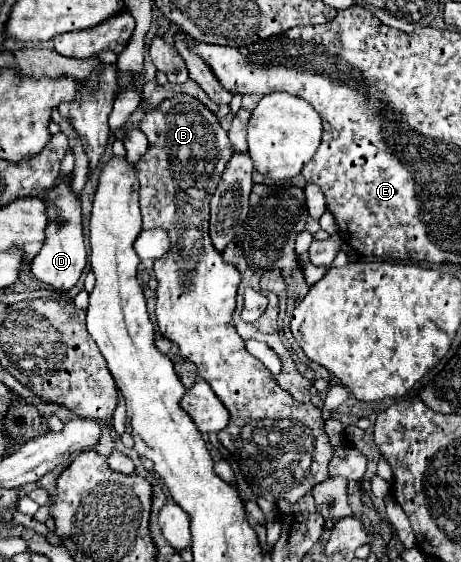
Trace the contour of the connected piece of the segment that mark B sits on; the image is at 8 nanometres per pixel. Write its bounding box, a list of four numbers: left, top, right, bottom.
[134,93,332,505]

